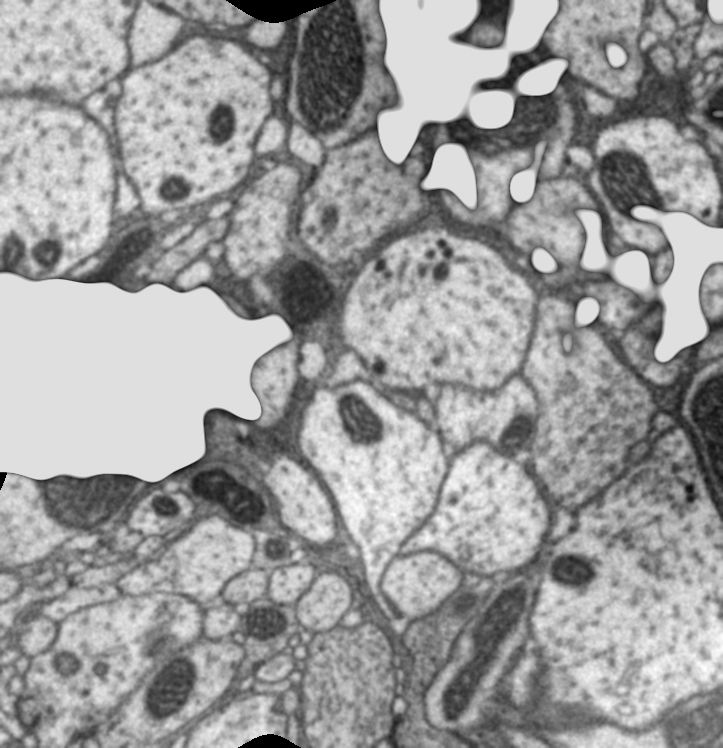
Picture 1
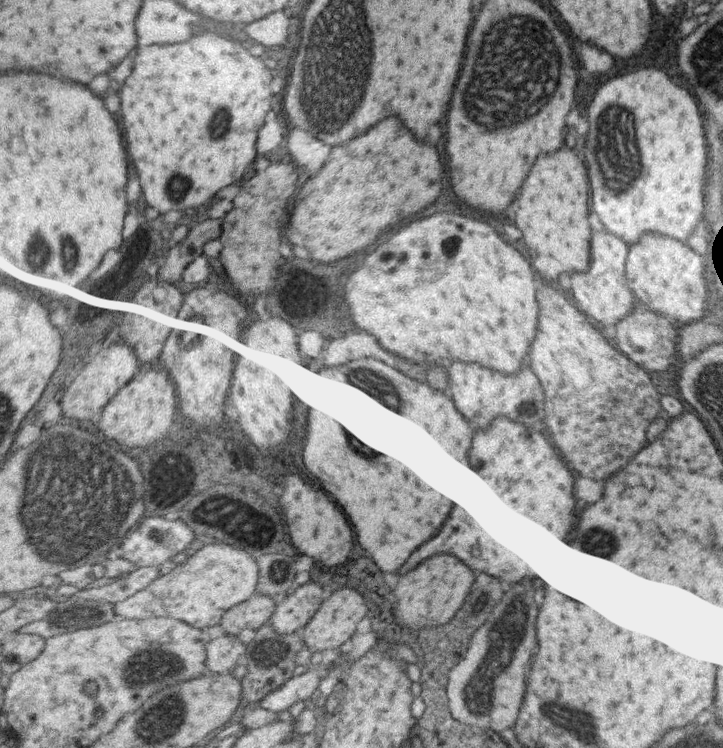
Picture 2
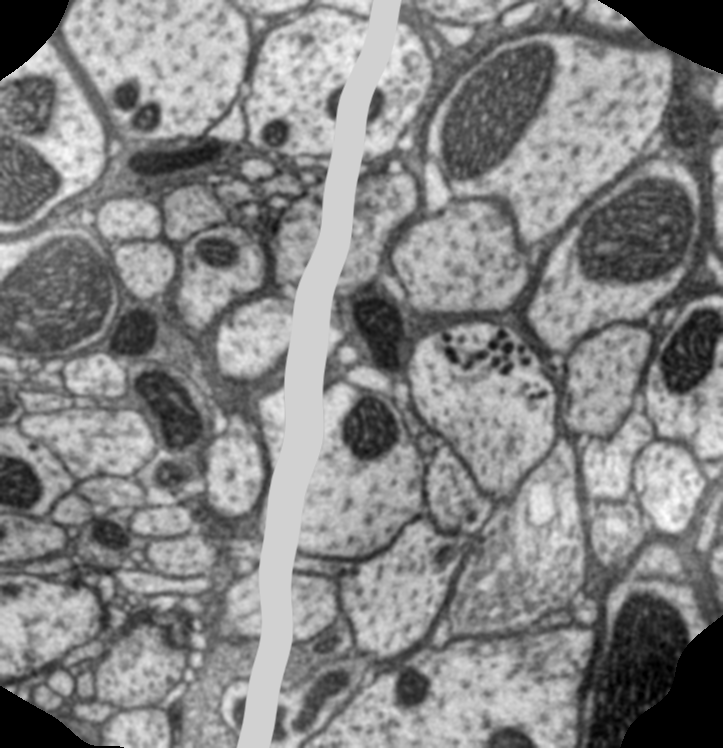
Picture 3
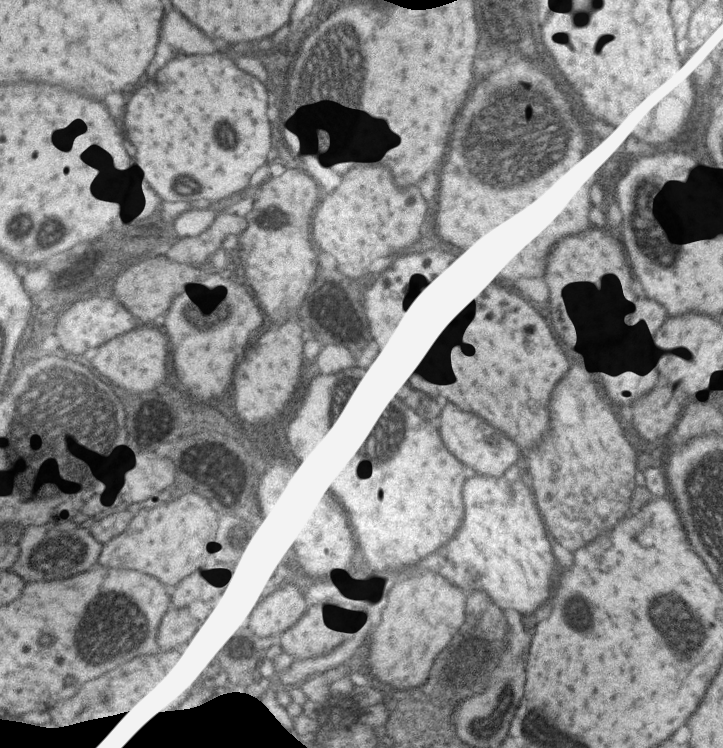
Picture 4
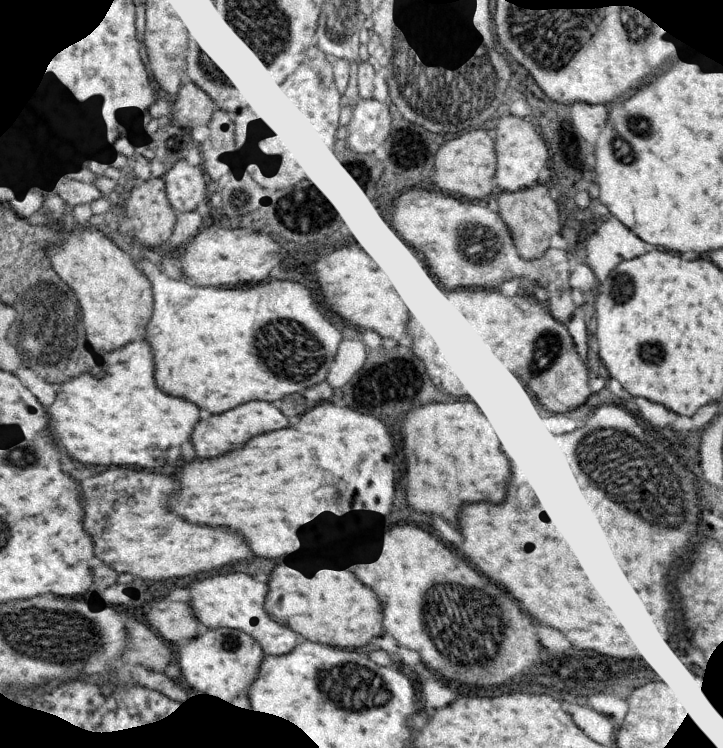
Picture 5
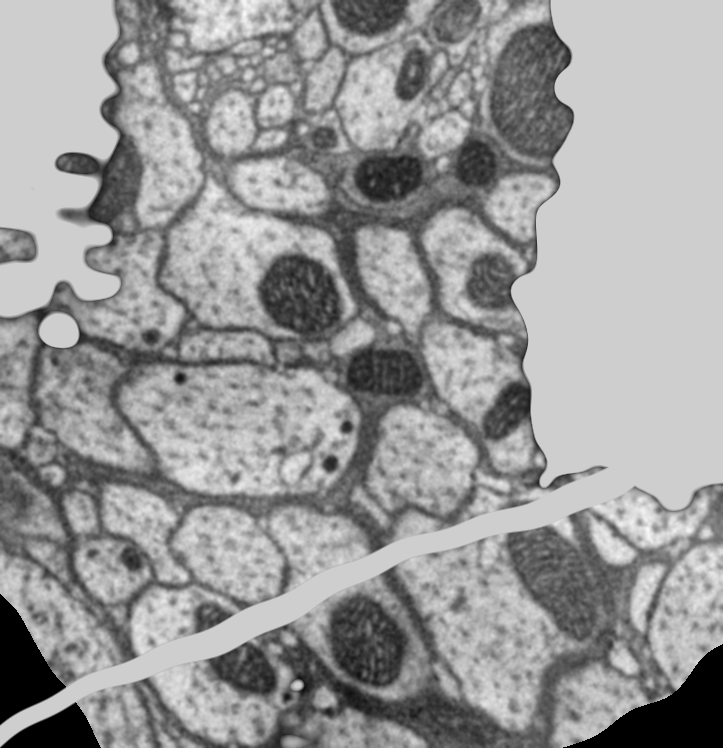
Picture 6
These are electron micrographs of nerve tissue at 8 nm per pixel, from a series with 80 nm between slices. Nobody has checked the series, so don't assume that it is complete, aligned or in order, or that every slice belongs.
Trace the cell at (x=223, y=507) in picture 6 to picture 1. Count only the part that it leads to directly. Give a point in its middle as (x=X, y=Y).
(x=560, y=229)

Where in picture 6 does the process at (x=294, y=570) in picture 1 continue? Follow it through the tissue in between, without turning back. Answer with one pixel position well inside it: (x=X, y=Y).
(x=274, y=105)

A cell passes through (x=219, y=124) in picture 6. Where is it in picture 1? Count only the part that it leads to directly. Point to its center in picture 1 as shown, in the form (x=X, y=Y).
(x=322, y=609)

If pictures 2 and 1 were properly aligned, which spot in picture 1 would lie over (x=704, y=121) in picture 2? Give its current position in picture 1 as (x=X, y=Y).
(x=716, y=168)

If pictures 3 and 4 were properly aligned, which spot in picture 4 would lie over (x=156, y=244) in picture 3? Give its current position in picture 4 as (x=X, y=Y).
(x=132, y=329)

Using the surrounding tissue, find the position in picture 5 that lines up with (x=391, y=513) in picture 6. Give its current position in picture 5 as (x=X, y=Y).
(x=434, y=509)

